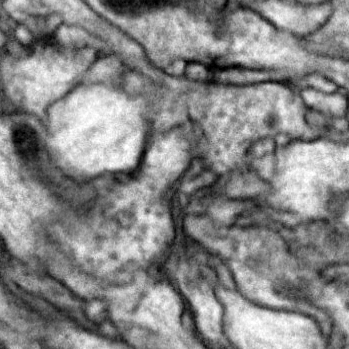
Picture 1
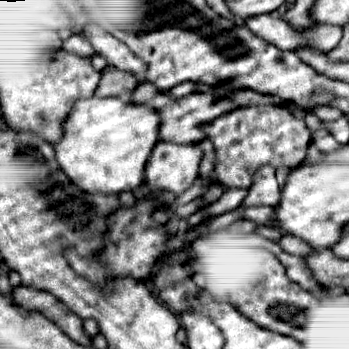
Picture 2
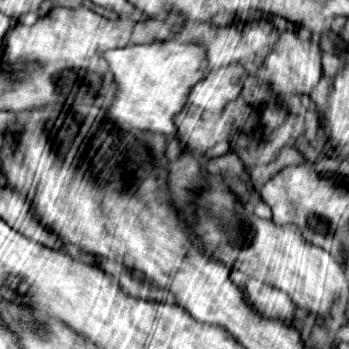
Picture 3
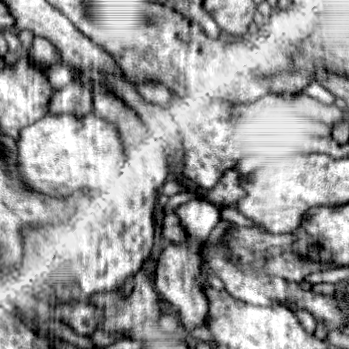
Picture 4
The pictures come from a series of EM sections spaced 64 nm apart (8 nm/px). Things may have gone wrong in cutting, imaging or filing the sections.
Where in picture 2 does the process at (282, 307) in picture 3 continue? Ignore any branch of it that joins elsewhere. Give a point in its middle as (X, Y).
(204, 339)

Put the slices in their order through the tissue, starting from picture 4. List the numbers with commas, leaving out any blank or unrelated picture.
4, 1, 2, 3

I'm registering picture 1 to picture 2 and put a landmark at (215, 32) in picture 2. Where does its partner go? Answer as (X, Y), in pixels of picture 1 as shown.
(208, 11)

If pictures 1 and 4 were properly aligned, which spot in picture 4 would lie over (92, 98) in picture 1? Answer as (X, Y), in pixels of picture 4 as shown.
(68, 122)

